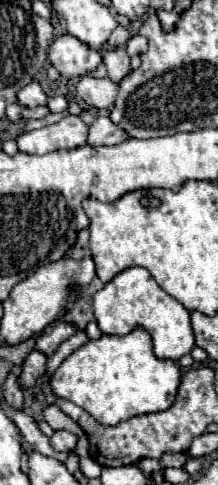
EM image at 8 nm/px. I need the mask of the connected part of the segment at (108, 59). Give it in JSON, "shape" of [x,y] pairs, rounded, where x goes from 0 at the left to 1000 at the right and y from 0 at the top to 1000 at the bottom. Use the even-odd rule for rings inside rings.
{"shape":[[[537,97],[537,101],[472,101],[472,130],[491,134],[491,151],[500,163],[546,171],[555,163],[573,163],[601,151],[601,126],[573,101]]]}

